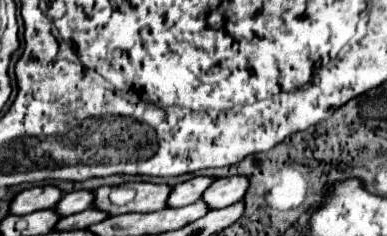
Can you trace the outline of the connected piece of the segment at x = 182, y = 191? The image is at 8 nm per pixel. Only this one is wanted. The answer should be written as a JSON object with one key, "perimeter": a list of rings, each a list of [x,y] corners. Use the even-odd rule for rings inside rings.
{"perimeter":[[[197,176],[189,182],[183,182],[183,184],[177,184],[171,188],[171,194],[167,198],[167,206],[169,208],[181,208],[181,206],[187,206],[187,204],[193,204],[195,200],[201,198],[201,194],[207,190],[207,186],[213,182],[215,178],[203,178],[203,176]]]}

